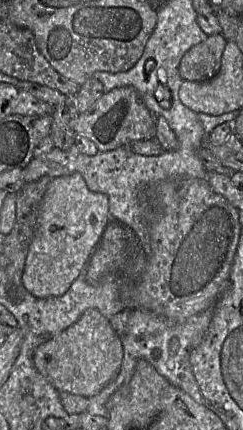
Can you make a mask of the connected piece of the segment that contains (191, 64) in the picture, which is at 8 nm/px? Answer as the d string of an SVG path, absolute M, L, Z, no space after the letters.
M215 34L191 47L179 64L183 81L203 82L214 78L220 71L227 42L221 34Z

